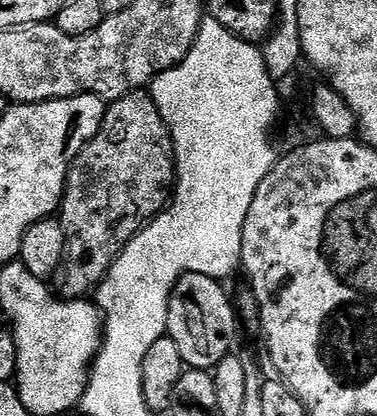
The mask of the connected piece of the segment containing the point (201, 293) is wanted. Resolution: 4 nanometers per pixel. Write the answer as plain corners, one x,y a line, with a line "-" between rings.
188,272
178,280
169,303
167,334
179,346
179,354
189,368
212,370
224,356
234,351
239,316
234,301
224,292
218,281
210,276

